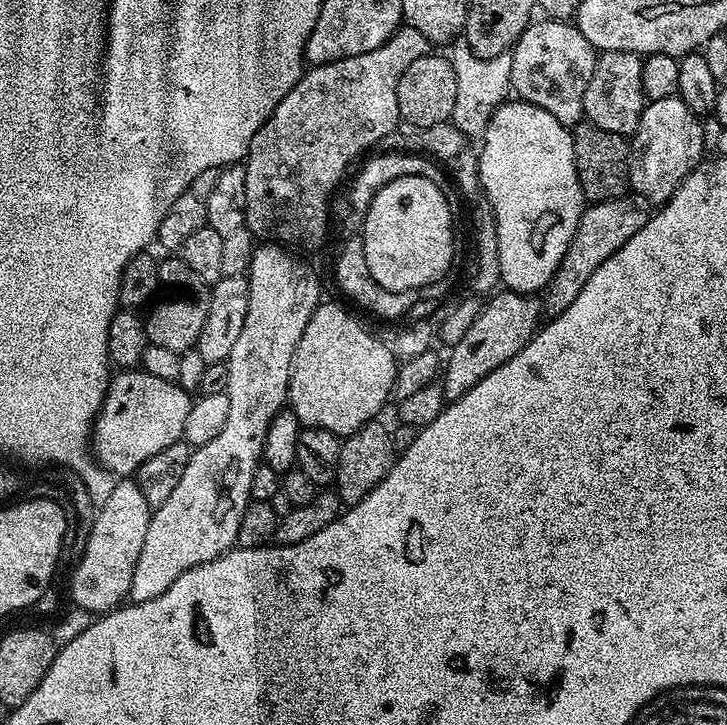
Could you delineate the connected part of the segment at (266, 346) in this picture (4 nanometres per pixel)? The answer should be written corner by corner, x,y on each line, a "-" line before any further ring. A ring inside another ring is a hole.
271,242
261,243
254,250
246,273
249,286
246,320
242,334
235,341
227,359
230,375
226,391
230,398
230,411
226,426
218,433
218,438
193,451
178,487
171,492
170,498
166,498
166,502
162,502
162,506
154,509
150,530
146,530
146,542
142,542
142,554
138,554
138,566
134,566
134,582
130,582
128,595
131,603
150,602
150,598
166,594
166,590
174,586
174,578
194,566
217,560
236,544
242,514
250,503
250,478
262,460
266,430
285,407
296,347
302,338
302,330
306,330
306,322
310,322
316,305
322,300
319,278
302,261
292,256
295,255
289,249

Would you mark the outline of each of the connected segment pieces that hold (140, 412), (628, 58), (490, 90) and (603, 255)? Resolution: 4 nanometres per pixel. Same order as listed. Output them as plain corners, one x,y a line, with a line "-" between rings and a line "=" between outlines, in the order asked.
143,370
117,371
108,381
104,404
92,425
90,444
100,467
117,478
131,477
146,458
158,454
158,450
166,450
166,446
174,446
174,442
181,440
192,402
193,397
177,381
154,378
154,374
=
610,50
599,53
594,74
590,74
590,86
586,86
584,120
602,130
610,130
610,134
625,138
635,136
646,103
642,90
643,65
643,59
637,52
=
460,38
451,45
450,59
454,66
454,78
458,78
458,99
454,102
451,123
469,138
481,137
488,128
489,120
509,95
511,52
503,52
494,58
478,58
474,50
=
628,199
607,200
597,204
589,203
585,207
578,230
574,234
574,238
570,238
570,246
566,246
566,254
562,254
562,262
554,274
552,283
548,285
542,296
542,308
549,317
566,311
570,302
574,302
574,298
578,298
582,286
586,286
586,282
590,282
590,274
594,274
594,270
598,270
598,266
602,266
602,262
606,262
606,258
610,258
610,254
622,250
622,246
626,246
626,242
630,242
630,238
634,238
634,234
638,234
638,230
642,230
649,213
643,212
635,204
635,202
637,203
635,199
632,199
633,201

